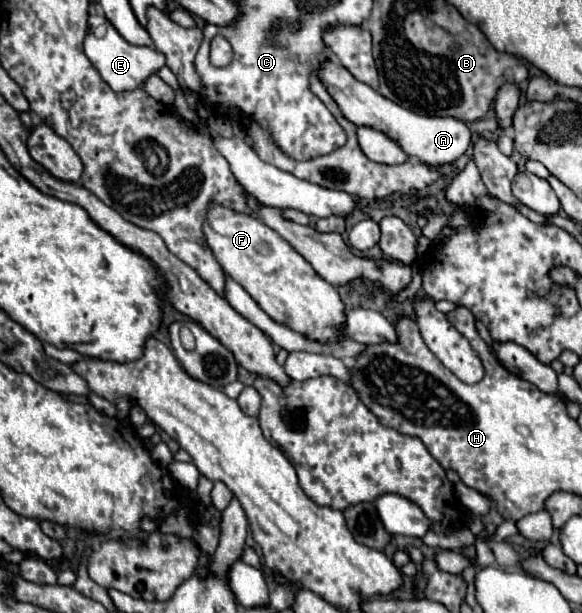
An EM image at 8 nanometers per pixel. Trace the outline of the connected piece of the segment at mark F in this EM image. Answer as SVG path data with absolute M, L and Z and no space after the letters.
M211 202L207 220L203 222L203 234L225 274L241 284L275 322L321 342L341 338L337 336L337 324L341 324L345 306L339 292L329 282L321 280L311 264L277 232L247 212L235 212Z

